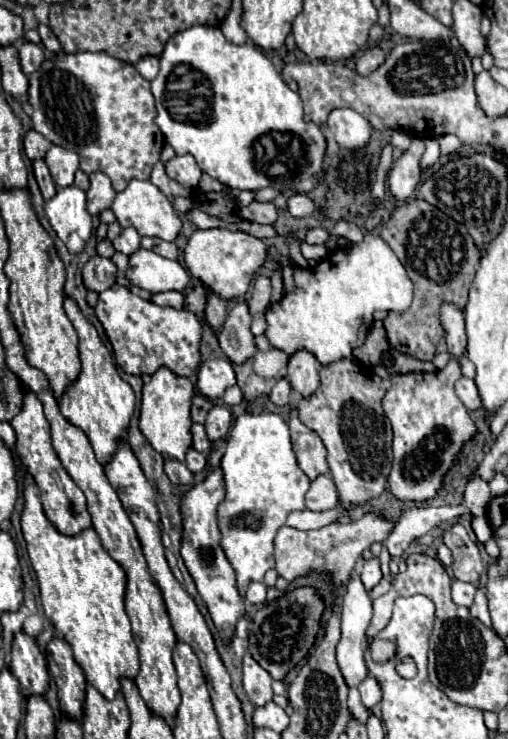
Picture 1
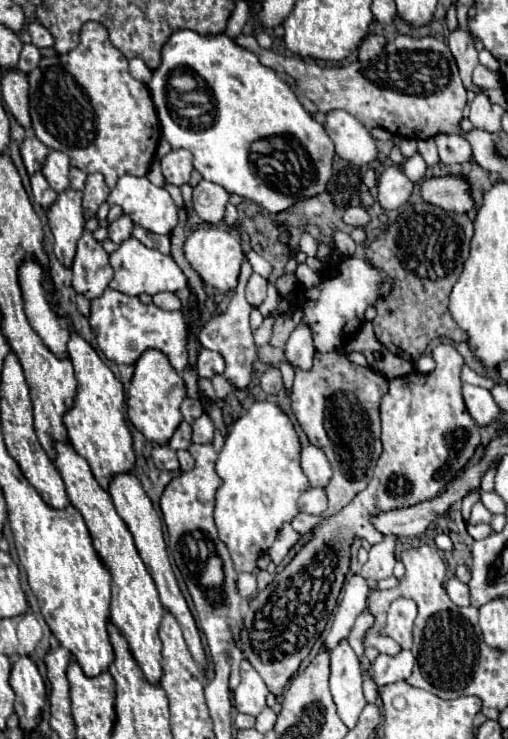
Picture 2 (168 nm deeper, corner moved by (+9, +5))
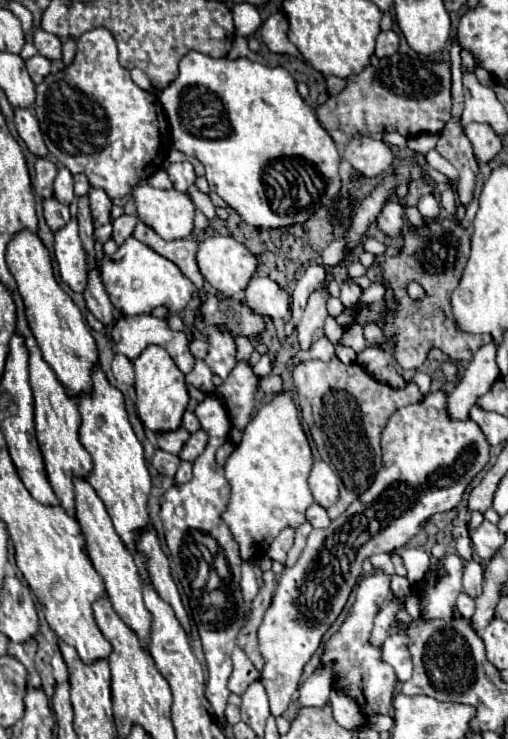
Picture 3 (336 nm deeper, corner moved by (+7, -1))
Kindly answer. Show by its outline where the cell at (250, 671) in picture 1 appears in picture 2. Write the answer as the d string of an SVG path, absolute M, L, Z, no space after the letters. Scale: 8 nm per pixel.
M243 659L241 661L241 683L233 691L237 711L257 717L263 711L263 707L267 705L265 703L267 693L269 693L269 689L263 683L263 679L259 677L259 673L251 667L251 663L247 659Z

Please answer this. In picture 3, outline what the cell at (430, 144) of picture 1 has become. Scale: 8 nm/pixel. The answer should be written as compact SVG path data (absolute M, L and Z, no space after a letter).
M433 195L421 197L417 209L421 211L421 215L423 215L425 219L437 219L439 213L441 213L441 207L439 207L439 203L437 203L437 199L435 199Z

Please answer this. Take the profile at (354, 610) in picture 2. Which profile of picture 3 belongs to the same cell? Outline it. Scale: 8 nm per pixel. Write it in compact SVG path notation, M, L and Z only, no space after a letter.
M317 667L299 687L297 707L325 707L329 701L329 691L333 683L333 673L329 667Z

